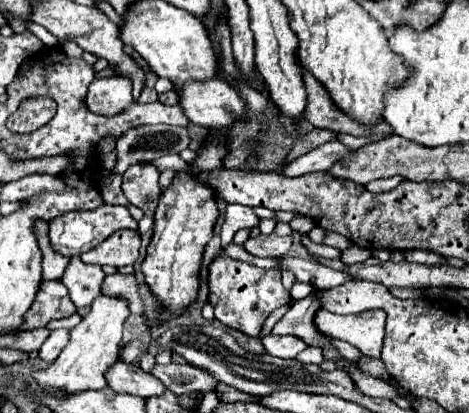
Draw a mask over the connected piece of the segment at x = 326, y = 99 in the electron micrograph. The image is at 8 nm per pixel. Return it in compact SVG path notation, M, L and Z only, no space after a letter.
M304 70L304 84L306 84L306 92L308 92L306 120L314 128L326 128L332 132L344 132L344 134L352 134L352 136L372 136L376 132L394 134L390 130L390 126L386 126L386 122L380 122L378 126L374 126L374 130L362 130L362 126L358 126L358 122L350 122L350 118L346 118L346 114L342 114L340 110L334 110L330 96L322 90L320 82L314 82L312 74L308 74L308 70Z

